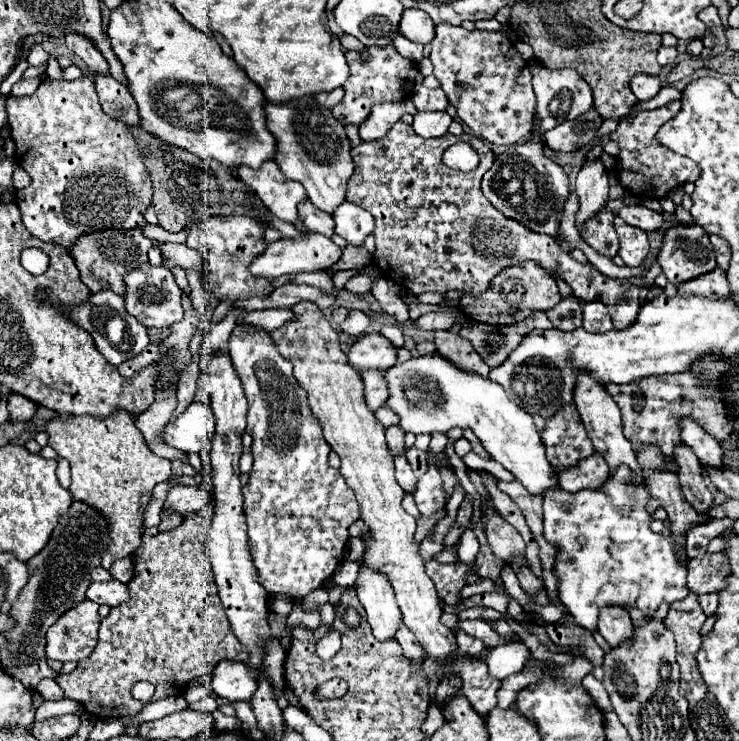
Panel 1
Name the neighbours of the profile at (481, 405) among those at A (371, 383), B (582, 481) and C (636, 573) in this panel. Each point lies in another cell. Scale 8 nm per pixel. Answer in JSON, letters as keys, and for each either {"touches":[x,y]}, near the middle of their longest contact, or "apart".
{"A":{"touches":[388,387]},"B":{"touches":[558,480]},"C":{"touches":[549,491]}}

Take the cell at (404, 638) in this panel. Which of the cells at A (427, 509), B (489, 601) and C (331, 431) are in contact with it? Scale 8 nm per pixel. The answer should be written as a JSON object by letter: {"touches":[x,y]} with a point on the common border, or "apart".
{"A":"apart","B":"apart","C":{"touches":[415,637]}}

